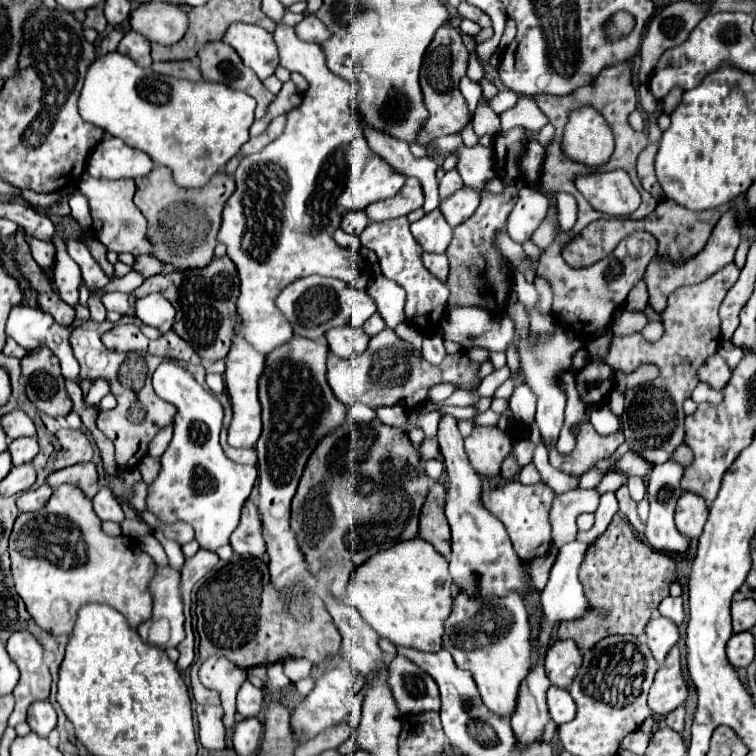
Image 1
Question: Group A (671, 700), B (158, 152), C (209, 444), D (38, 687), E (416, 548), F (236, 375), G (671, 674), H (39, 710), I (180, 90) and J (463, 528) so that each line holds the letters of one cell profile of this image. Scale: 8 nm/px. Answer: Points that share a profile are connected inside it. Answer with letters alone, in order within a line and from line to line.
A G
B I
C
D
E
F
H
J

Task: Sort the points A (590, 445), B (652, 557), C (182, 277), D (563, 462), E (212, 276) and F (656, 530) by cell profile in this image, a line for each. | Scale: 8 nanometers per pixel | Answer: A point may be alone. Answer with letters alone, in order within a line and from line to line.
A D
B
C E
F

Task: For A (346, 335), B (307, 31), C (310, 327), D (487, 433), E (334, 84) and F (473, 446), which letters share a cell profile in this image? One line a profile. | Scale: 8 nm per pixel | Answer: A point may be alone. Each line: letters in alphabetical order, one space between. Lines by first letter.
A
B
C
D F
E

